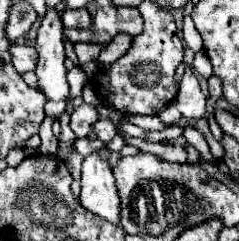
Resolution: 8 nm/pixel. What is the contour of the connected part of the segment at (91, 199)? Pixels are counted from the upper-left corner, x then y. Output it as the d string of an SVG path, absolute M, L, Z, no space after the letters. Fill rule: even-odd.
M93 151L83 159L83 165L81 165L81 197L79 199L87 211L103 217L105 221L109 221L113 225L119 225L119 195L117 195L117 187L115 187L115 177L111 173L109 163L99 157L99 151Z

